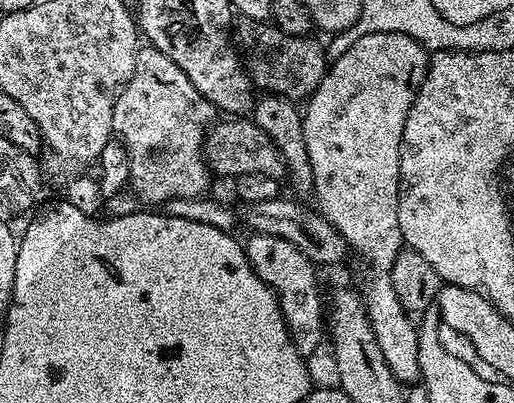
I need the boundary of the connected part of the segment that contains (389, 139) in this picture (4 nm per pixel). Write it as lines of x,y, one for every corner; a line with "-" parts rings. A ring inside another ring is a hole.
378,31
353,41
341,57
328,66
321,85
306,100
303,111
305,145
309,149
309,165
313,165
313,192
317,210
345,237
348,248
363,258
367,268
363,271
361,294
367,307
367,316
377,333
377,345
385,357
385,365
393,369
393,377
404,385
420,382
419,332
412,316
397,301
397,292
391,284
393,261
399,251
404,250
403,234
397,217
399,208
399,162
403,144
403,126
409,109
417,97
423,78
427,76
429,52
413,37
405,33

